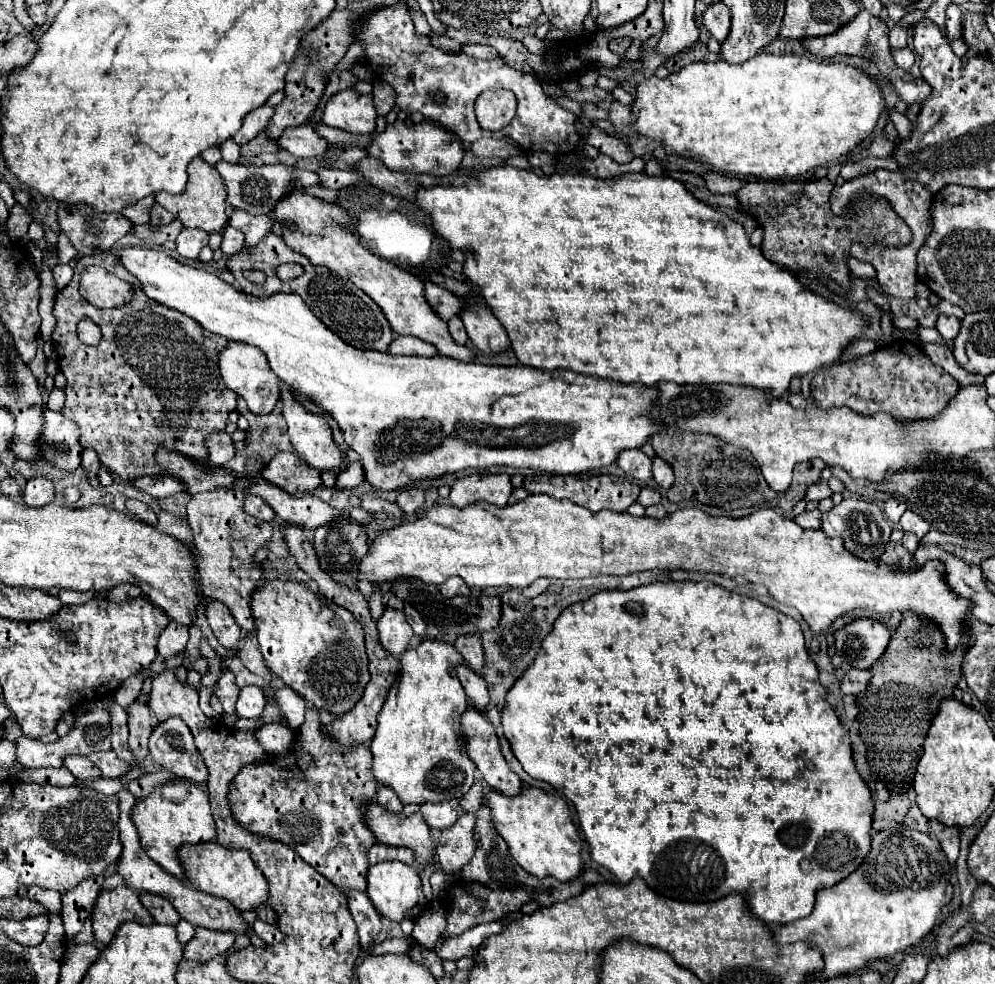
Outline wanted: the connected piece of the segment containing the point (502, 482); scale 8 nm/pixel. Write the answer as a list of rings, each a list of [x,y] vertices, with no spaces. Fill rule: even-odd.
[[[468,475],[454,481],[450,501],[456,507],[470,505],[474,501],[486,501],[496,507],[506,507],[512,493],[510,475]]]

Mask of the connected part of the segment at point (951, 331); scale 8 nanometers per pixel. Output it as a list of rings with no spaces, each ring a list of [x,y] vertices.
[[[940,315],[938,321],[936,321],[936,329],[940,331],[940,335],[946,341],[952,341],[960,331],[960,319],[958,317],[950,317],[950,315]]]

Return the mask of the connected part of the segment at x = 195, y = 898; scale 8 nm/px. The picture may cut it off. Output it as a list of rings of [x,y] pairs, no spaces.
[[[122,789],[116,793],[118,801],[120,801],[120,823],[118,823],[118,829],[120,829],[120,839],[122,839],[122,857],[118,861],[118,875],[124,877],[124,883],[126,887],[142,893],[154,893],[154,895],[160,895],[160,897],[166,897],[174,907],[176,911],[180,913],[182,919],[186,919],[188,923],[196,925],[196,927],[206,927],[206,929],[214,929],[214,931],[244,931],[246,929],[246,923],[244,919],[240,917],[240,913],[224,899],[218,899],[218,897],[212,897],[212,895],[206,895],[198,889],[192,889],[188,883],[176,879],[174,875],[170,875],[168,871],[164,871],[158,863],[154,863],[142,849],[140,845],[140,839],[138,839],[138,833],[136,833],[136,827],[130,819],[130,807],[134,807],[136,799],[134,795],[130,795],[130,791]]]

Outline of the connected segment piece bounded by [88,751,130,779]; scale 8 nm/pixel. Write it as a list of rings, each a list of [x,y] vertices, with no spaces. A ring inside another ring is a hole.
[[[100,751],[100,753],[90,753],[88,755],[88,759],[102,771],[102,777],[120,777],[120,775],[124,775],[130,767],[124,763],[124,761],[120,761],[118,757],[116,757],[116,753],[114,751]]]

